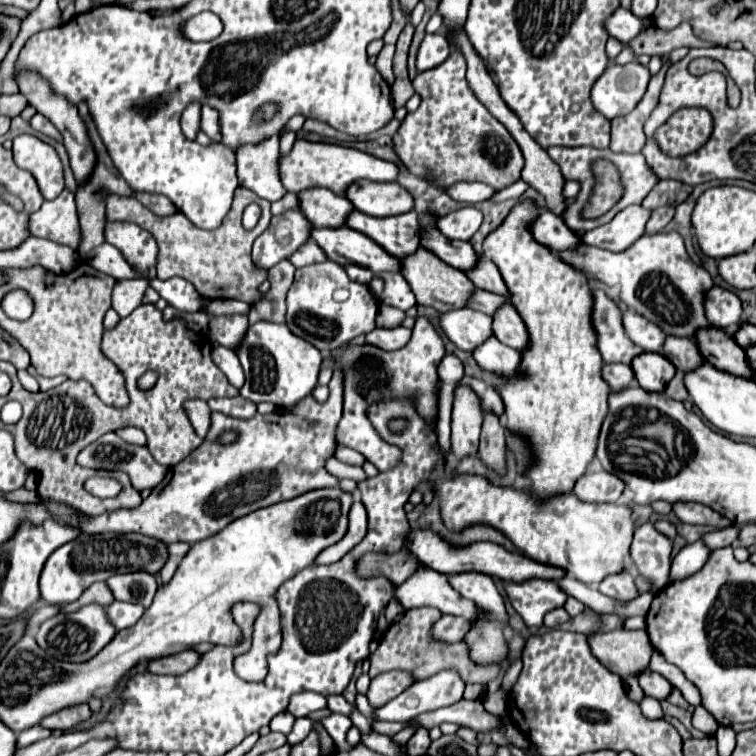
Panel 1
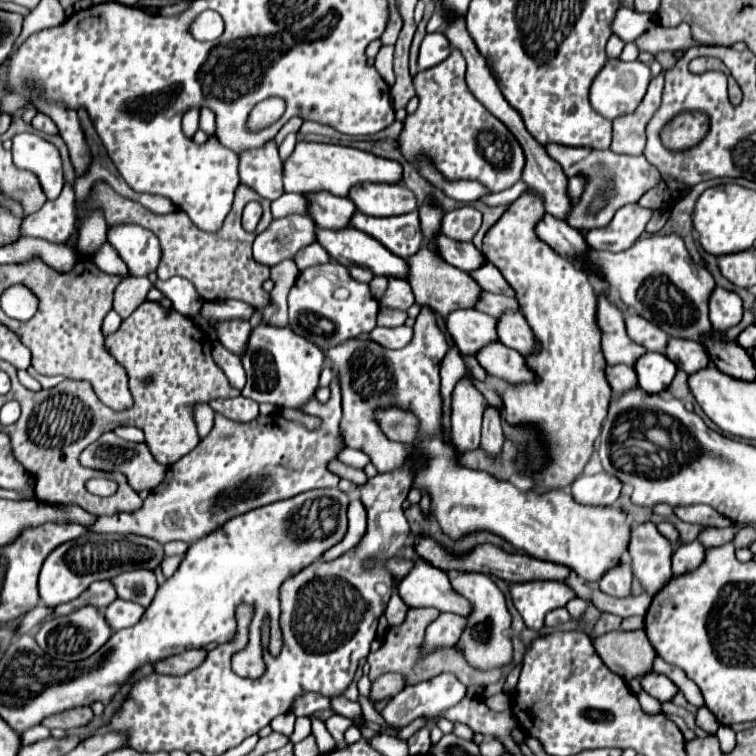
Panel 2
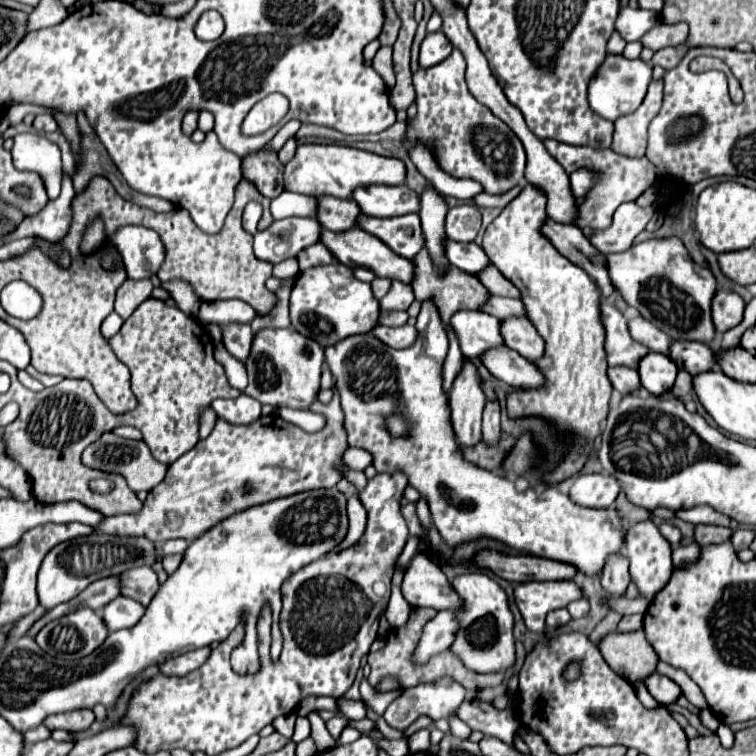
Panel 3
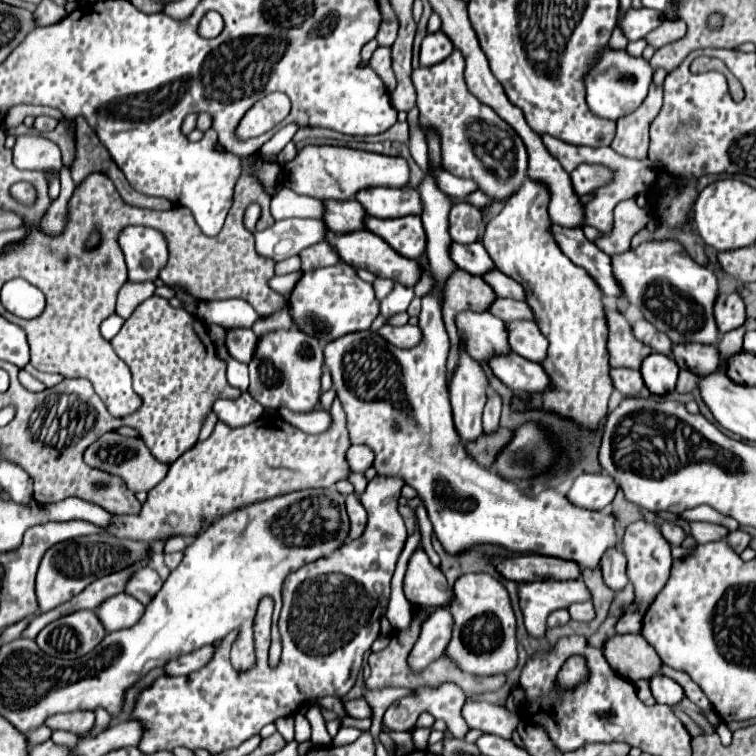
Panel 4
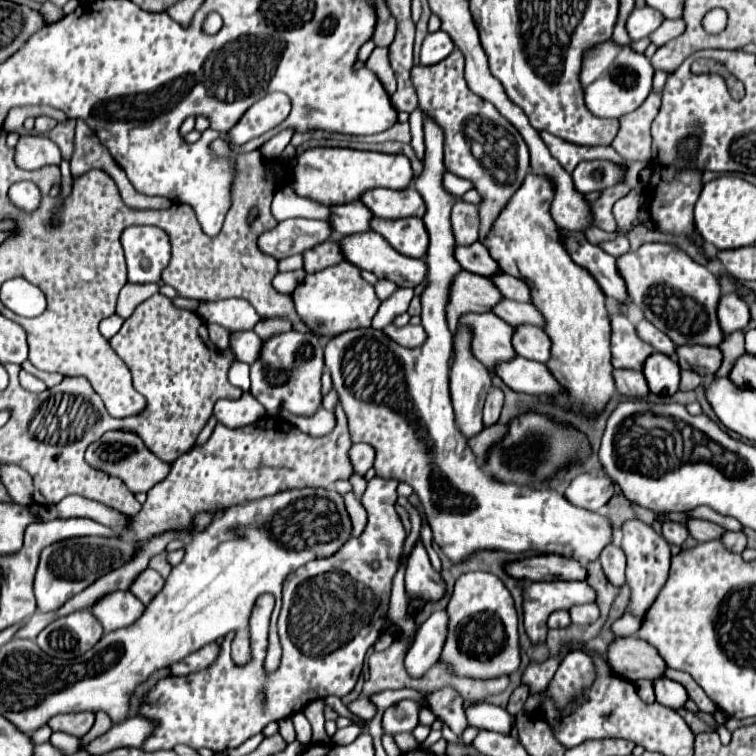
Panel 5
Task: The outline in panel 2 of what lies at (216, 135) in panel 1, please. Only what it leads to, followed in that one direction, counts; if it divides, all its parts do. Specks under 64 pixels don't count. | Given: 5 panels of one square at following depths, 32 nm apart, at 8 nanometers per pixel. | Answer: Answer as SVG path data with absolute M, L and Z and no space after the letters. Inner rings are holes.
M202 108L200 110L200 130L204 130L206 134L214 134L214 112L208 110L208 108Z

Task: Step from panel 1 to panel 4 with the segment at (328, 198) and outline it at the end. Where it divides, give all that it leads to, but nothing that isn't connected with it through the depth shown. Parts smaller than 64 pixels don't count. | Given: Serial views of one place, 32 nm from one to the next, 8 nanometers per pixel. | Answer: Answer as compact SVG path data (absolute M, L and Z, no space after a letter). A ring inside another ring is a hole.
M332 200L332 202L324 202L324 208L326 208L324 222L326 222L328 230L332 230L334 234L366 230L368 214L364 212L364 208L360 206L358 200L350 200L350 202Z

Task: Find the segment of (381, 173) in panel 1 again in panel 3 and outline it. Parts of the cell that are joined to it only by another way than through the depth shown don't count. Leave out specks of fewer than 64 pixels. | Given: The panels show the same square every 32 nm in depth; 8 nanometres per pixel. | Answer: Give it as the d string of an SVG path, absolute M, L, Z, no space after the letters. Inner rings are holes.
M302 144L296 150L296 156L284 168L284 186L286 190L306 194L306 196L334 196L334 198L352 198L352 192L368 184L386 184L400 186L406 182L406 166L398 158L386 158L372 152L346 148L346 146L324 146L324 144Z

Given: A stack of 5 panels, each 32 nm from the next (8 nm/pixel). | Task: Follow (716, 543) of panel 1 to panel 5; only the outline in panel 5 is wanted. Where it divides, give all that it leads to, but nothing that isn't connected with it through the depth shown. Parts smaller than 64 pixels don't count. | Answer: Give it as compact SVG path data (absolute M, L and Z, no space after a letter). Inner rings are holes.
M690 518L686 522L688 530L690 530L690 536L696 538L698 542L708 542L708 540L718 540L722 534L724 534L724 528L714 524L714 522L708 522L708 520L700 520L700 518Z

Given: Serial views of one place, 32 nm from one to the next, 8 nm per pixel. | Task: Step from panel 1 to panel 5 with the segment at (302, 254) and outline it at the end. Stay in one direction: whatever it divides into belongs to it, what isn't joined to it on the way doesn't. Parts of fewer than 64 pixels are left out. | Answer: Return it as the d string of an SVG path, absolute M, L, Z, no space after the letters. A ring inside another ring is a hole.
M328 240L328 242L314 246L314 250L304 252L304 270L318 272L328 266L340 264L342 260L344 260L344 254L340 248L340 240Z

